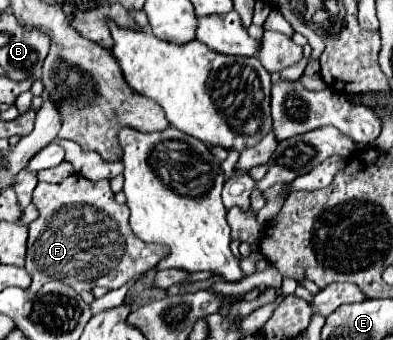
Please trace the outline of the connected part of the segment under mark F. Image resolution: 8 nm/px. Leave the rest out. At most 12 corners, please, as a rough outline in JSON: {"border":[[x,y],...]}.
{"border":[[109,181],[39,183],[27,291],[119,289],[168,249]]}

